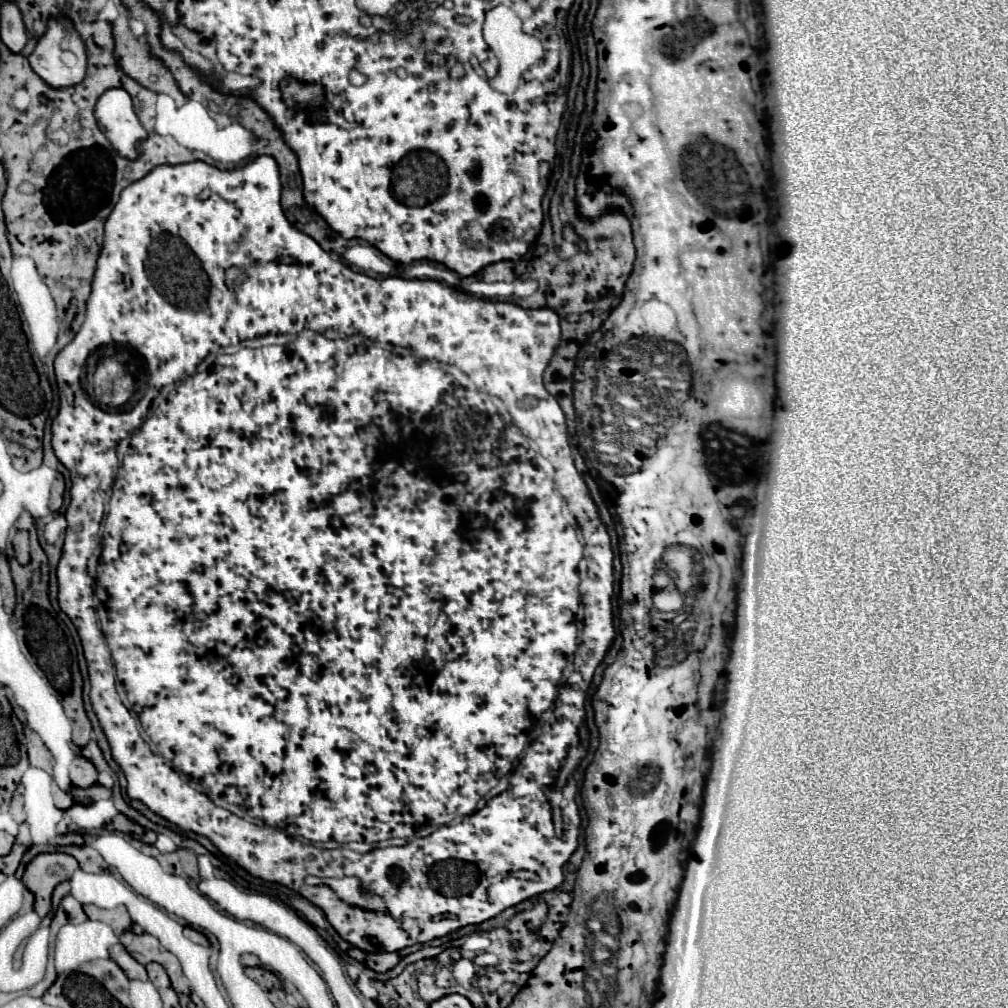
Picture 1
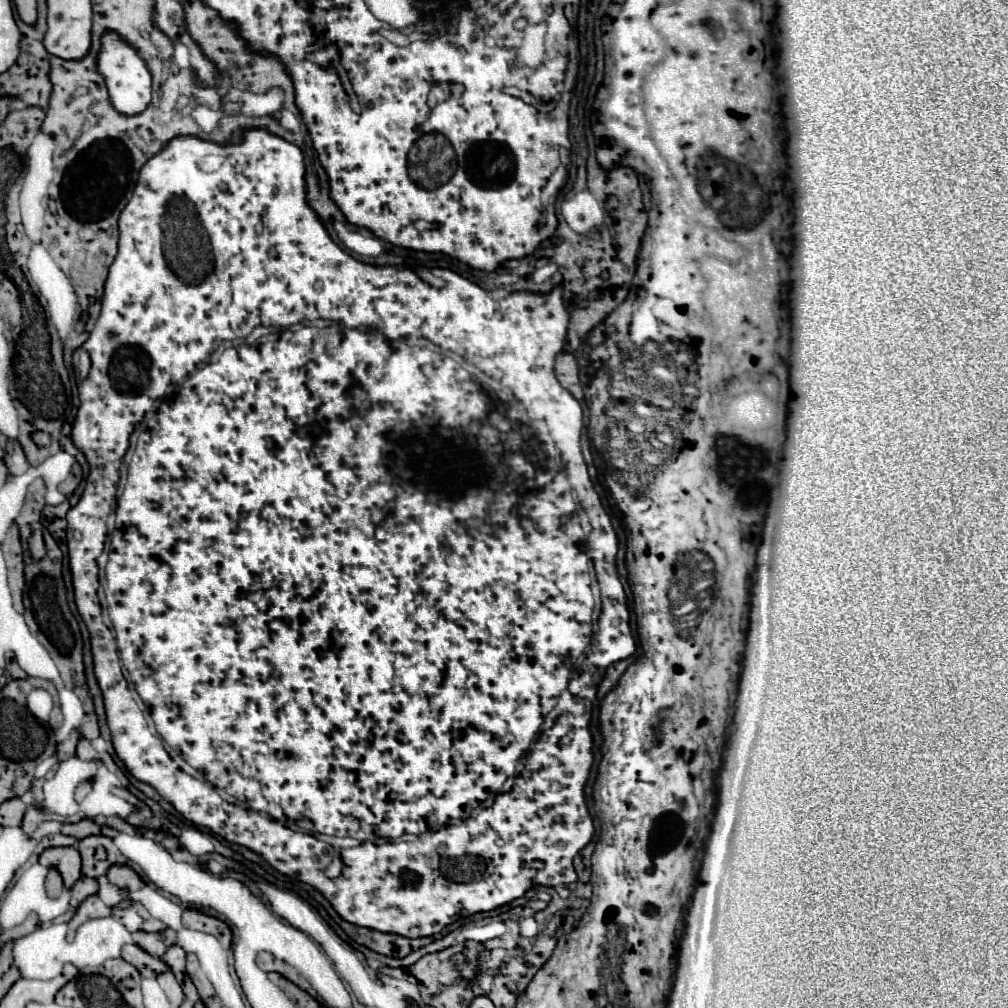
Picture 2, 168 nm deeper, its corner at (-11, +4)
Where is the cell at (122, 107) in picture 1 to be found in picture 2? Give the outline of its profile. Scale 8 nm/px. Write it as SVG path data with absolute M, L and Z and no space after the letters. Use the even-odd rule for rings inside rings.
M105 33L101 41L103 41L103 45L101 45L101 53L99 53L99 71L105 77L111 105L121 115L143 113L151 101L151 75L149 75L147 65L137 55L137 51L131 45L127 45L119 35Z

